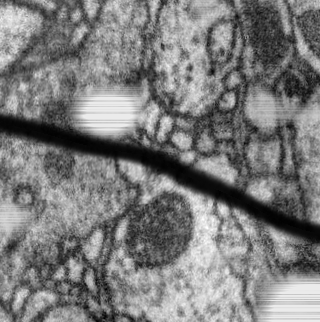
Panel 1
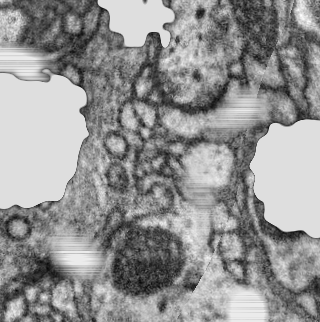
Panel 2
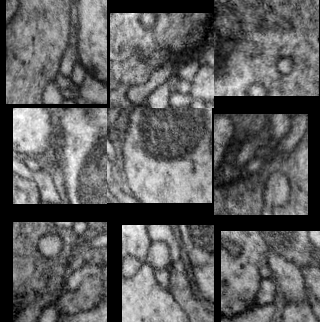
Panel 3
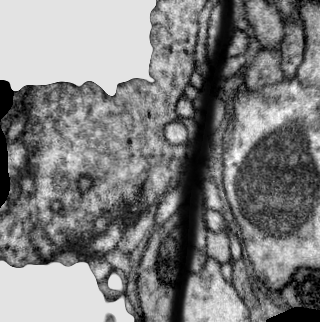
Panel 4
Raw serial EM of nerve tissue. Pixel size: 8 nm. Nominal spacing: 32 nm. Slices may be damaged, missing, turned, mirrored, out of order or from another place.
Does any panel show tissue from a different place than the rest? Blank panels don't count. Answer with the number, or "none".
none

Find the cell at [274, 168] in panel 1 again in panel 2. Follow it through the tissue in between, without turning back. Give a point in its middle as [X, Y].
[278, 113]

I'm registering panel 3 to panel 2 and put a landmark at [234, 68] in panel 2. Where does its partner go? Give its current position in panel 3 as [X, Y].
[263, 272]

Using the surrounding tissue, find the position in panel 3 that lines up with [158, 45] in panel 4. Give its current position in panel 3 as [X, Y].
[36, 30]

